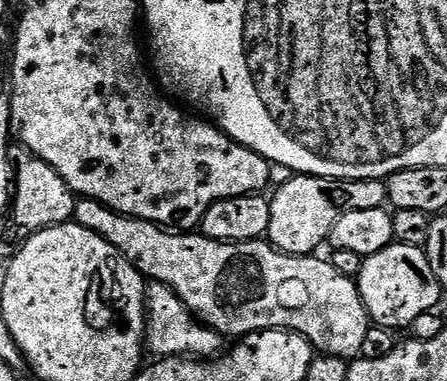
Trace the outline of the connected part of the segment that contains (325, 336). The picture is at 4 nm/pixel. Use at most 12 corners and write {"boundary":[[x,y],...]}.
{"boundary":[[77,199],[74,220],[193,316],[278,328],[349,362],[353,277],[263,239],[227,244]]}

